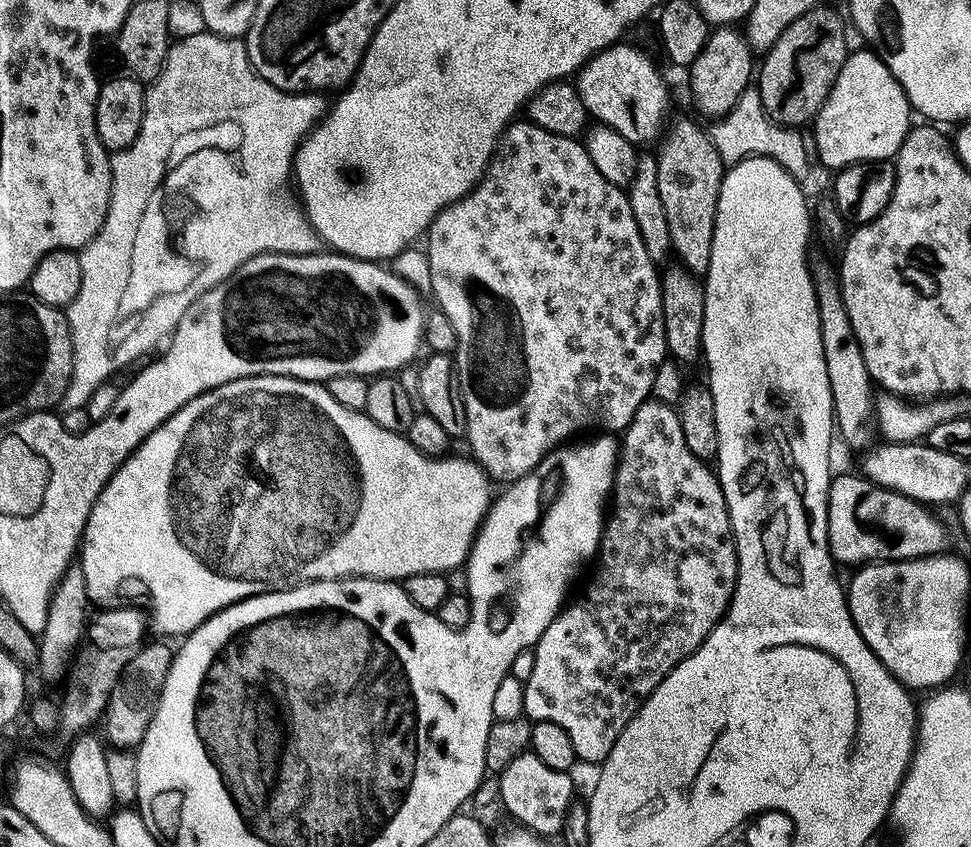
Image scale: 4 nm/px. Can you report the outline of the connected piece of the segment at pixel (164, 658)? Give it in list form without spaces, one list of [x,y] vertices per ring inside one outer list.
[[[162,642],[145,643],[134,658],[126,664],[120,674],[105,710],[104,725],[106,724],[105,739],[115,748],[132,750],[139,747],[144,740],[145,731],[159,704],[161,690],[169,676],[175,651],[172,646]]]

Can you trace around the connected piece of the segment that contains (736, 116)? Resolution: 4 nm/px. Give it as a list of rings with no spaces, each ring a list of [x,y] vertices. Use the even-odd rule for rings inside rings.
[[[749,86],[745,89],[731,111],[724,117],[719,117],[713,124],[715,125],[710,128],[710,135],[726,166],[734,165],[750,156],[770,157],[778,160],[779,165],[796,180],[807,181],[812,158],[805,148],[805,135],[799,129],[784,128],[773,123],[764,112],[757,87]]]

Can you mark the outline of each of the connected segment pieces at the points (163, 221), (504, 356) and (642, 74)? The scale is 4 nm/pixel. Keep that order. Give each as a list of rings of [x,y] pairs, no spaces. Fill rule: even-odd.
[[[205,30],[193,36],[181,36],[171,45],[164,69],[155,81],[147,85],[144,93],[144,117],[138,138],[134,138],[134,142],[128,148],[111,153],[112,197],[106,218],[96,237],[78,252],[82,266],[82,286],[78,286],[78,294],[66,305],[68,329],[72,335],[72,377],[62,401],[63,407],[82,407],[119,368],[124,368],[131,360],[147,354],[148,344],[140,340],[140,323],[144,319],[175,321],[178,308],[172,304],[180,304],[179,306],[191,304],[215,284],[220,284],[232,276],[254,256],[263,256],[266,253],[308,256],[312,252],[321,251],[322,241],[310,226],[303,207],[294,199],[290,191],[290,181],[294,176],[294,161],[301,140],[324,118],[326,111],[324,100],[323,95],[314,92],[284,92],[278,86],[266,82],[266,78],[262,78],[253,70],[248,57],[248,46],[243,39],[215,36],[213,32]]]
[[[513,122],[504,129],[484,177],[462,199],[441,210],[426,233],[426,253],[433,280],[431,295],[436,298],[435,303],[446,314],[457,335],[454,359],[462,402],[466,406],[466,441],[485,476],[493,481],[501,480],[504,486],[533,472],[553,448],[561,447],[572,438],[567,436],[583,428],[596,428],[592,430],[604,434],[623,433],[636,411],[652,396],[658,366],[665,364],[669,355],[662,318],[661,273],[650,254],[646,254],[646,246],[642,246],[642,234],[638,234],[638,222],[634,222],[634,210],[630,210],[627,191],[619,184],[606,182],[606,178],[598,174],[579,139],[550,134],[550,130],[542,130],[531,122],[520,123]]]
[[[624,43],[611,44],[588,59],[574,77],[575,86],[593,121],[618,130],[631,144],[655,145],[666,124],[668,84],[642,49]]]

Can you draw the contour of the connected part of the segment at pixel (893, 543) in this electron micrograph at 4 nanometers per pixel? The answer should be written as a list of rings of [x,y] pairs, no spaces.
[[[837,473],[828,492],[828,543],[835,563],[862,566],[886,560],[916,560],[941,555],[947,549],[948,534],[927,507],[854,474]]]

